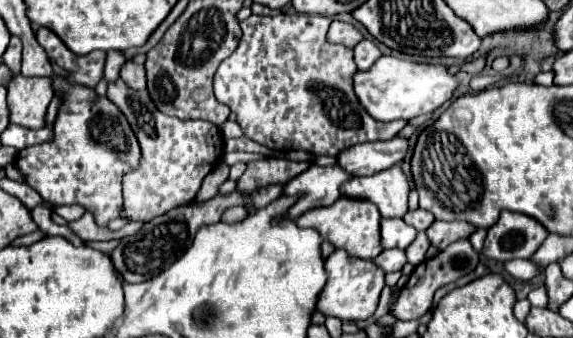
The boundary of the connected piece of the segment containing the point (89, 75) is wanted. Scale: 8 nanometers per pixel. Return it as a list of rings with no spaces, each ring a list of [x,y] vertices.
[[[39,29],[37,41],[47,51],[49,59],[53,59],[59,67],[63,67],[69,73],[67,79],[71,83],[95,87],[103,79],[103,67],[105,67],[107,53],[95,51],[87,55],[75,55],[63,45],[63,41],[51,29]]]

